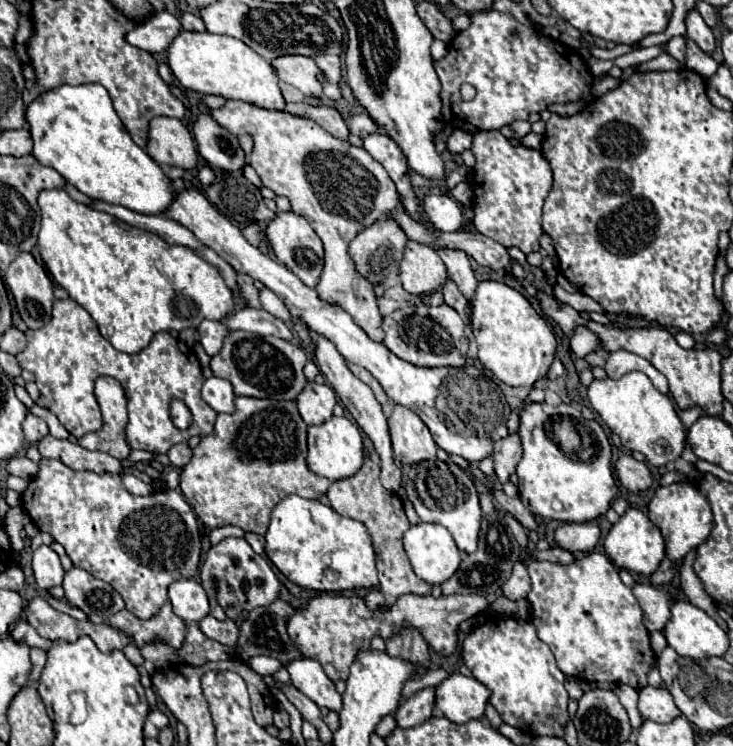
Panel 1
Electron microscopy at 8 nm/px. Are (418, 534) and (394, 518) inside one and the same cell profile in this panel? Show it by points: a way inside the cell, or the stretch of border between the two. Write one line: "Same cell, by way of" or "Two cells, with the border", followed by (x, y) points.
Two cells, with the border (412, 526), (403, 537), (403, 545), (415, 575), (432, 586)

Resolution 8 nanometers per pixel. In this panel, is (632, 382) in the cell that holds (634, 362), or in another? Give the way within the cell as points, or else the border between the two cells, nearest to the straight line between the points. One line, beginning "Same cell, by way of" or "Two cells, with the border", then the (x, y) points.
Two cells, with the border (607, 378), (621, 379), (627, 373), (640, 371), (649, 377), (651, 383), (661, 393), (669, 394)

